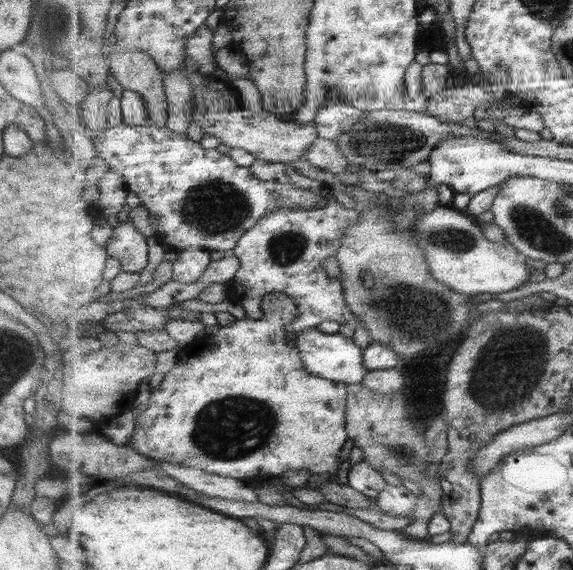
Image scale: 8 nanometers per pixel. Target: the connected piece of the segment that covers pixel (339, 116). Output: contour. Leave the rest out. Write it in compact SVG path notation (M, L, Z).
M335 101L333 104L328 104L316 115L318 136L336 141L344 131L348 131L350 127L354 127L354 124L363 119L366 113L367 110L354 108L346 102Z

